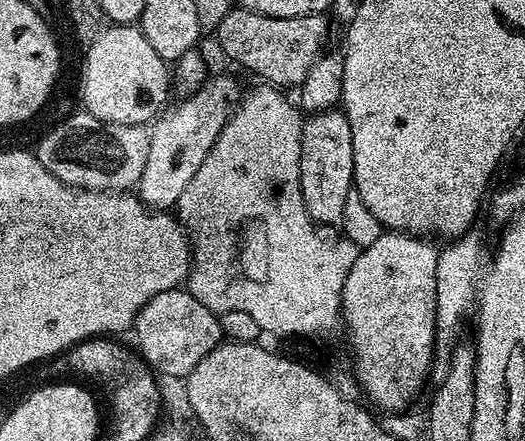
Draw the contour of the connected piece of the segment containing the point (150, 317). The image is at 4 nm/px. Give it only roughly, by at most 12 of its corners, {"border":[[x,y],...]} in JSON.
{"border":[[183,287],[153,295],[134,344],[156,374],[186,379],[224,340]]}

